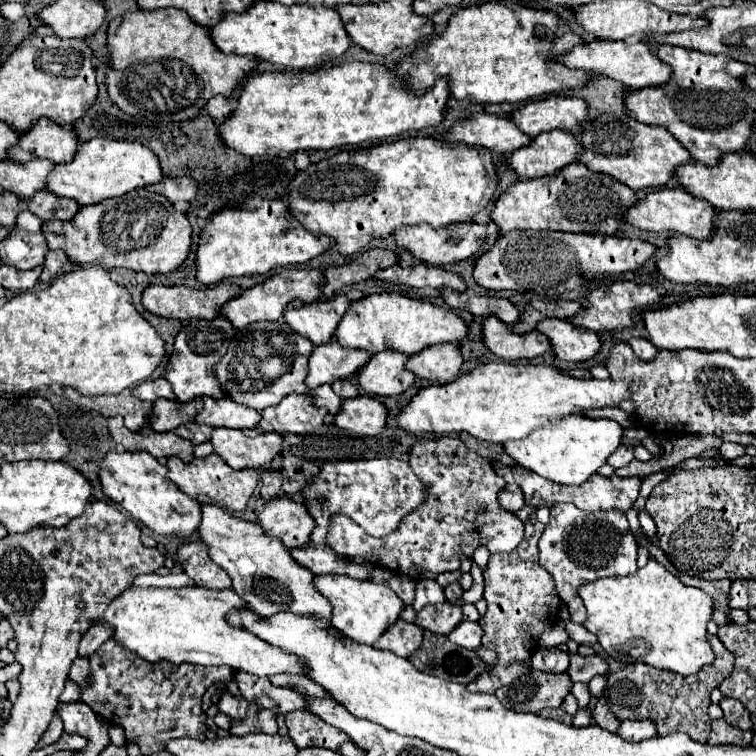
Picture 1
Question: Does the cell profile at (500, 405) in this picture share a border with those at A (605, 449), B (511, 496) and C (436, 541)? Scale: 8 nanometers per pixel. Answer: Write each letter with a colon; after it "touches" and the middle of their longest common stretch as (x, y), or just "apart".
A: touches (541, 426)
B: apart
C: touches (438, 437)

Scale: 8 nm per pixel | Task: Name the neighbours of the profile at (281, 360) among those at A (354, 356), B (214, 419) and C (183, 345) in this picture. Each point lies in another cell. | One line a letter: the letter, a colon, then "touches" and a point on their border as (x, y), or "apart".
A: touches (307, 370)
B: touches (242, 404)
C: touches (217, 363)

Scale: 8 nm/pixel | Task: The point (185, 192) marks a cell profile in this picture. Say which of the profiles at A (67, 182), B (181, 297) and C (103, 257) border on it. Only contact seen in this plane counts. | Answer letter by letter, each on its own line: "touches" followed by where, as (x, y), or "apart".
A: touches (154, 183)
B: apart
C: touches (159, 194)

